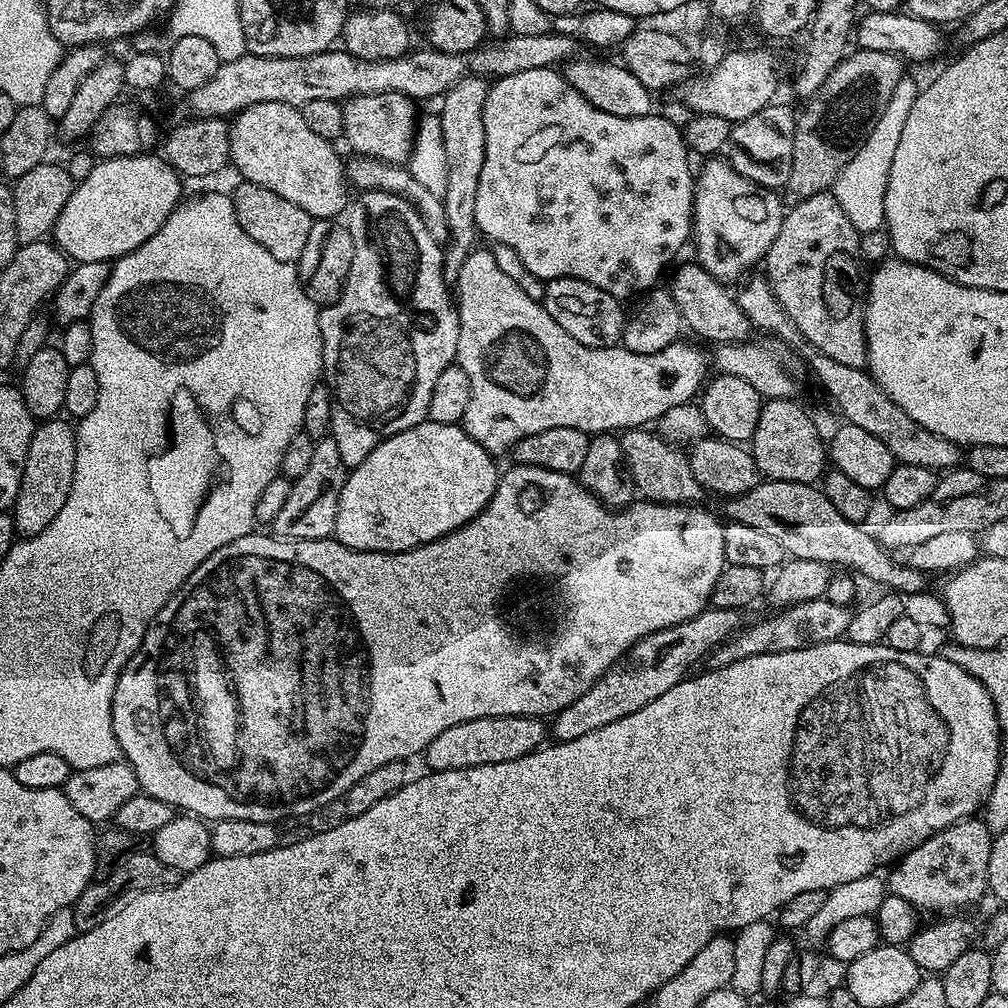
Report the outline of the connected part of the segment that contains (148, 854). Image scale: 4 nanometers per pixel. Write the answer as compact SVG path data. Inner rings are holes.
M151 850L140 851L127 852L122 859L112 865L110 871L105 875L109 875L105 880L97 879L88 884L86 890L82 890L82 894L71 907L77 932L94 930L94 926L98 926L107 916L111 916L121 902L135 896L137 892L169 888L180 881L182 873L174 870L174 866L166 866Z

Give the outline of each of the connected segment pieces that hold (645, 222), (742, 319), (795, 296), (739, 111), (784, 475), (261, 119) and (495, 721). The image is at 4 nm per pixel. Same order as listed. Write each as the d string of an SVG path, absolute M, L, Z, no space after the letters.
M543 68L542 70L522 70L518 74L510 74L509 76L499 77L489 87L486 94L486 106L484 107L484 125L486 126L486 162L482 162L482 178L478 178L478 202L474 202L474 218L476 226L481 237L489 236L492 244L505 244L510 246L510 250L514 250L514 254L518 254L518 258L522 258L522 266L526 266L526 270L530 270L530 274L534 274L539 280L545 282L549 280L557 280L558 278L566 278L573 276L582 282L590 282L590 286L598 286L598 290L606 290L606 294L617 298L625 298L624 296L632 296L635 294L643 294L653 287L657 282L656 279L664 272L664 267L668 263L671 265L677 259L676 255L680 252L680 247L685 243L689 243L692 234L692 189L694 187L694 168L688 165L690 153L687 144L684 143L684 134L679 127L675 128L670 121L664 116L653 114L651 116L643 116L642 118L618 118L618 114L606 114L606 110L598 110L598 106L590 106L590 102L586 102L586 98L582 98L582 94L578 94L578 90L574 90L568 85L568 81L556 68Z
M699 262L691 263L677 263L675 265L675 268L677 267L676 273L673 274L672 281L666 284L668 293L677 303L687 331L690 330L694 335L709 340L712 346L738 344L748 340L753 335L754 327L746 314L743 313L737 297L732 292L728 293L724 289L727 288L725 283L711 276Z
M831 191L814 194L791 205L784 213L782 230L770 246L762 261L768 284L782 310L792 320L805 340L808 340L828 358L834 358L845 366L864 368L868 362L866 330L864 329L864 305L866 303L866 272L859 256L861 233L846 218L842 206L838 206Z
M740 48L737 52L736 49L729 50L721 64L700 75L704 76L690 75L678 88L681 102L692 114L718 114L718 118L735 122L750 118L750 114L758 114L758 110L777 99L780 68L776 65L775 54L764 48Z
M765 399L760 406L758 426L754 426L754 434L750 441L750 451L758 466L761 477L782 482L802 482L816 484L826 471L826 440L820 437L814 421L808 412L795 399Z
M258 102L231 117L228 133L231 167L236 167L247 183L274 190L274 194L294 202L294 206L302 206L302 210L313 218L336 218L341 215L340 211L343 213L349 207L350 185L346 179L345 161L332 149L333 141L320 138L306 126L301 109L282 102Z
M487 716L474 718L470 722L458 722L458 726L442 730L442 734L438 734L438 738L434 738L434 742L430 742L422 754L429 769L434 772L490 766L494 762L514 762L514 758L529 756L545 743L544 736L546 740L546 724L543 719L534 716Z

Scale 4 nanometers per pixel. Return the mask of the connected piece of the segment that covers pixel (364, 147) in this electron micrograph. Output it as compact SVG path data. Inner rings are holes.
M397 92L349 97L343 103L343 139L357 156L379 160L382 164L407 165L418 127L416 108L415 101Z

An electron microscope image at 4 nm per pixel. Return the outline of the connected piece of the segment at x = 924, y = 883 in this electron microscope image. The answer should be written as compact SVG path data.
M965 818L949 828L936 832L926 842L901 856L891 865L886 884L889 889L899 890L921 913L956 912L988 892L986 866L990 866L990 846L993 832L984 825L983 819Z

